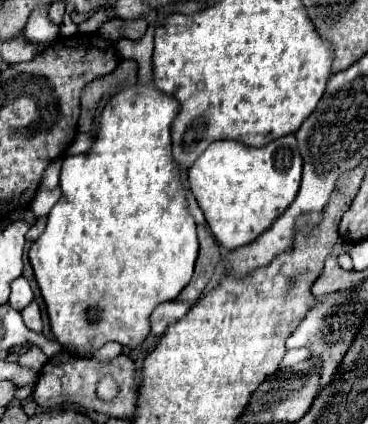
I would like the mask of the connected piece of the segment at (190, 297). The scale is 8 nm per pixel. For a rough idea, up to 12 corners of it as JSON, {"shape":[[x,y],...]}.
{"shape":[[203,226],[195,274],[177,302],[195,304],[219,262],[219,244]]}

